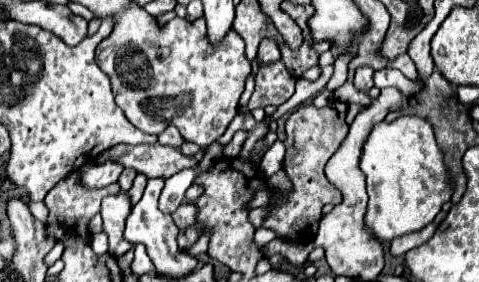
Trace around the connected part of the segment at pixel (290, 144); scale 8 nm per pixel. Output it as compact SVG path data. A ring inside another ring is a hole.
M312 104L296 108L286 120L286 158L284 170L294 184L294 192L286 194L288 202L282 206L268 206L270 216L264 222L264 228L270 228L280 234L280 238L290 242L312 242L318 230L318 220L322 216L324 204L340 204L342 192L328 182L324 174L326 162L332 158L336 148L344 142L348 134L348 124L344 122L344 112L336 106L316 108Z

